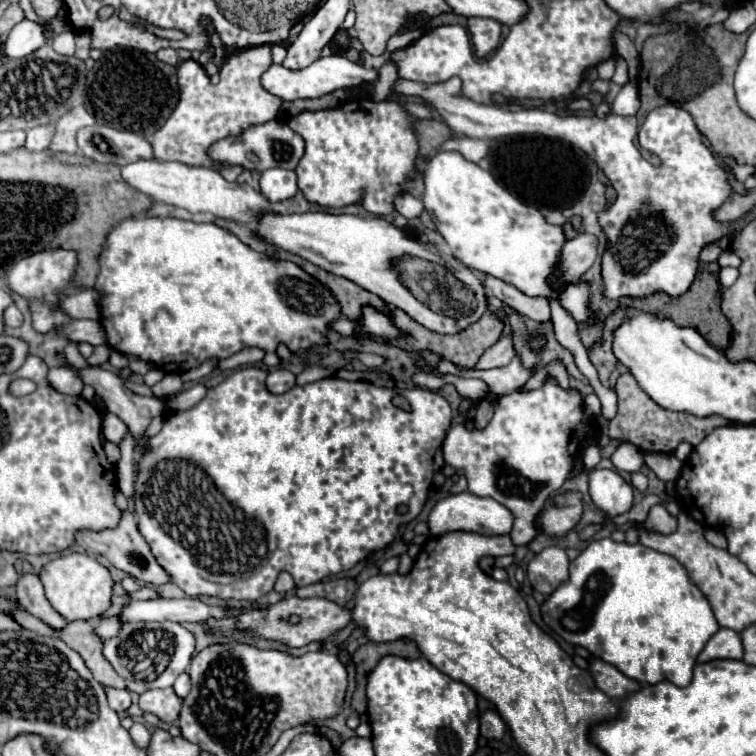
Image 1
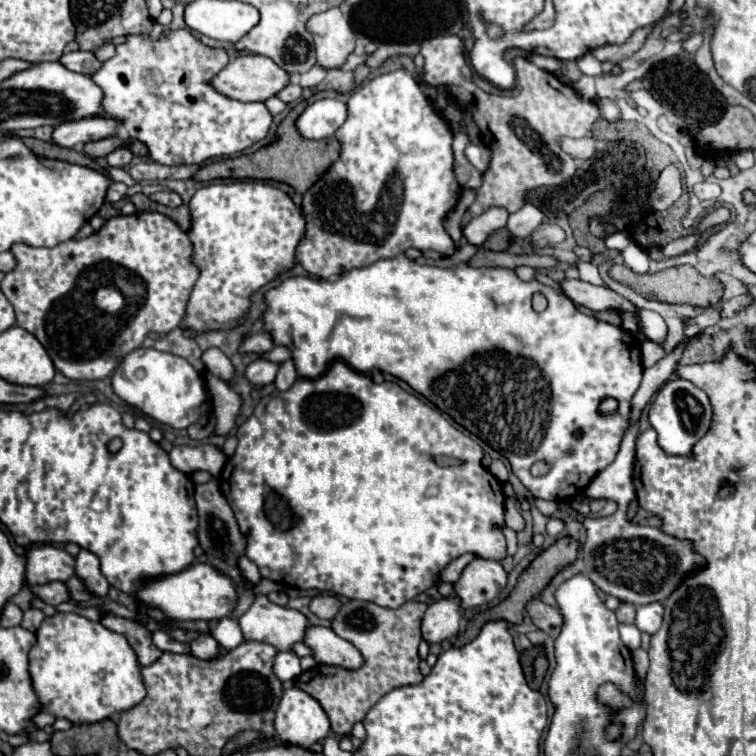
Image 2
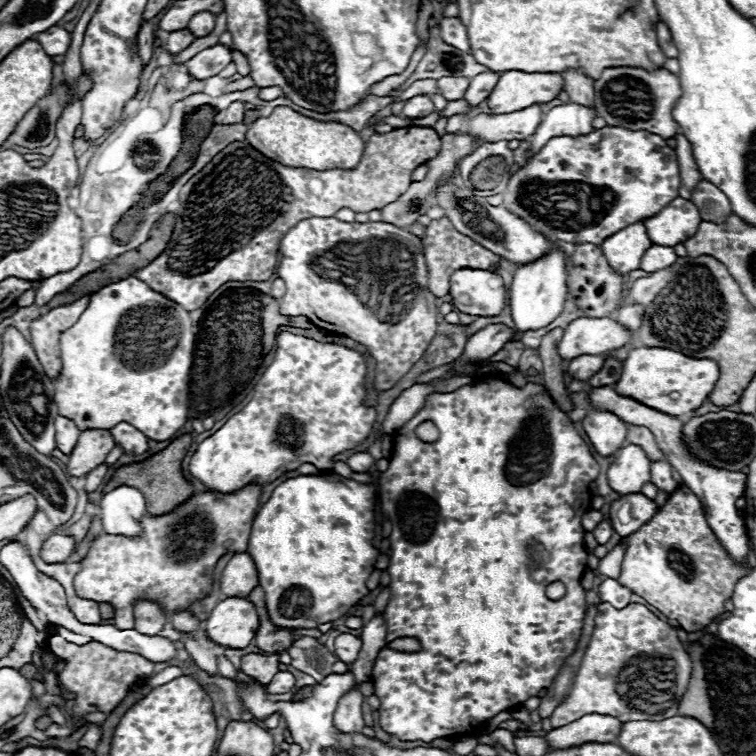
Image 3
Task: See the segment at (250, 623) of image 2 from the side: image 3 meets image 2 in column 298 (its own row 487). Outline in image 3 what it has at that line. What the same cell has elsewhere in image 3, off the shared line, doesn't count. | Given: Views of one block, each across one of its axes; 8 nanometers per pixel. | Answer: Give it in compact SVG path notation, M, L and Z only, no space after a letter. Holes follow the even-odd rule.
M626 444L614 454L614 462L608 468L608 482L620 496L640 492L650 480L650 460L646 452L636 444Z

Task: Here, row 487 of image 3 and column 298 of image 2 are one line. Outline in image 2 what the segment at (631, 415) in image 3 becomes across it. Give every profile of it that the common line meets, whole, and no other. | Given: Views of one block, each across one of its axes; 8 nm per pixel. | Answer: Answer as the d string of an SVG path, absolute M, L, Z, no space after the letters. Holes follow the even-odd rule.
M292 686L280 700L280 710L276 712L276 732L288 744L310 748L328 736L330 722L316 698Z

